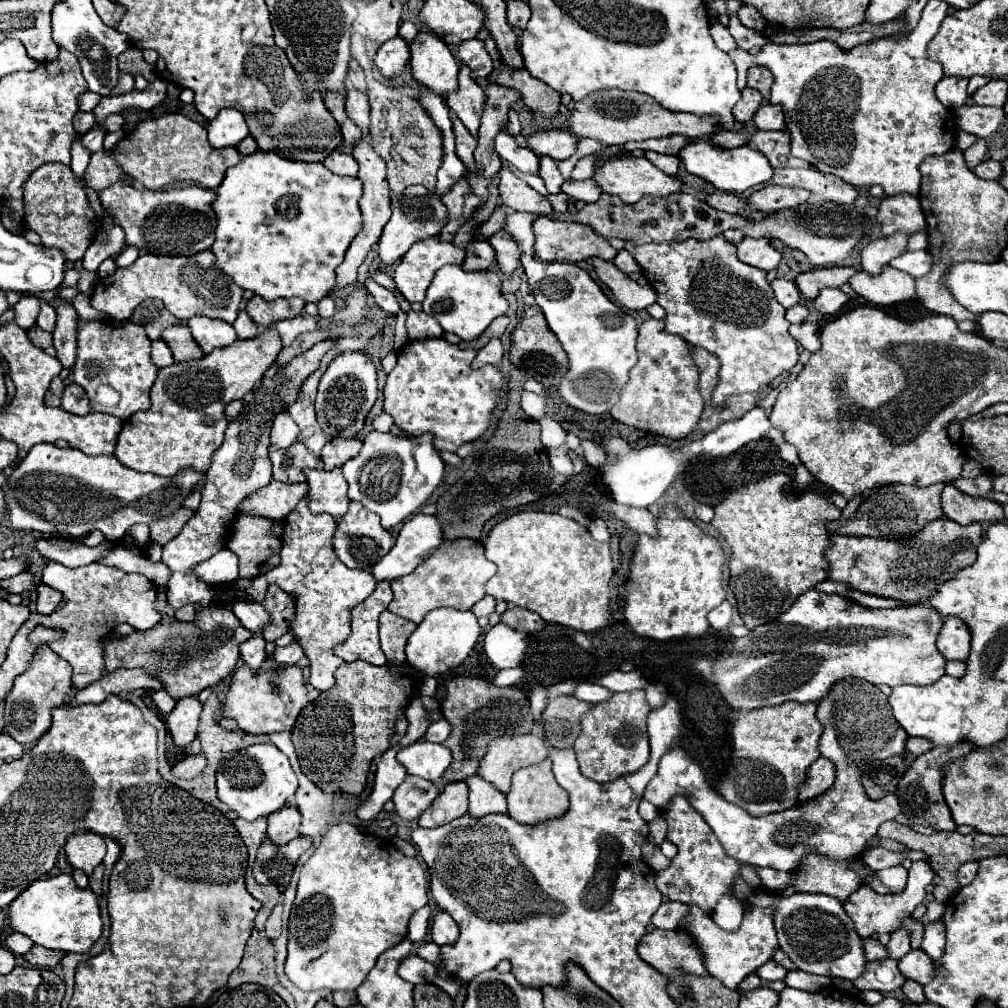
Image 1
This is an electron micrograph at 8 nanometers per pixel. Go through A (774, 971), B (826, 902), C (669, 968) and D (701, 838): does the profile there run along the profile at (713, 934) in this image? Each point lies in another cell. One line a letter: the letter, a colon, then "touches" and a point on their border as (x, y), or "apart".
A: touches (763, 963)
B: touches (773, 918)
C: touches (696, 946)
D: touches (699, 906)

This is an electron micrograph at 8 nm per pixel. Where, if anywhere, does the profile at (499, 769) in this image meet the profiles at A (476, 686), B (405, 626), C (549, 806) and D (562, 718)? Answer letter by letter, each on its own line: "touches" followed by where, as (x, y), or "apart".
A: touches (496, 738)
B: apart
C: touches (522, 768)
D: touches (545, 738)

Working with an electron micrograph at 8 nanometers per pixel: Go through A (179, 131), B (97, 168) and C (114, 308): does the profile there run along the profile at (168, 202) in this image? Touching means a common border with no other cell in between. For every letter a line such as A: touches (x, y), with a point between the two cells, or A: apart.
A: touches (144, 187)
B: touches (111, 185)
C: touches (174, 256)

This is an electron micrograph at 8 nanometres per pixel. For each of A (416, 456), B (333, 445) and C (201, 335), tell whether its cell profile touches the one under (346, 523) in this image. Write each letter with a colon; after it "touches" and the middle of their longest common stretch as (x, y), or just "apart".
A: touches (372, 511)
B: apart
C: apart

